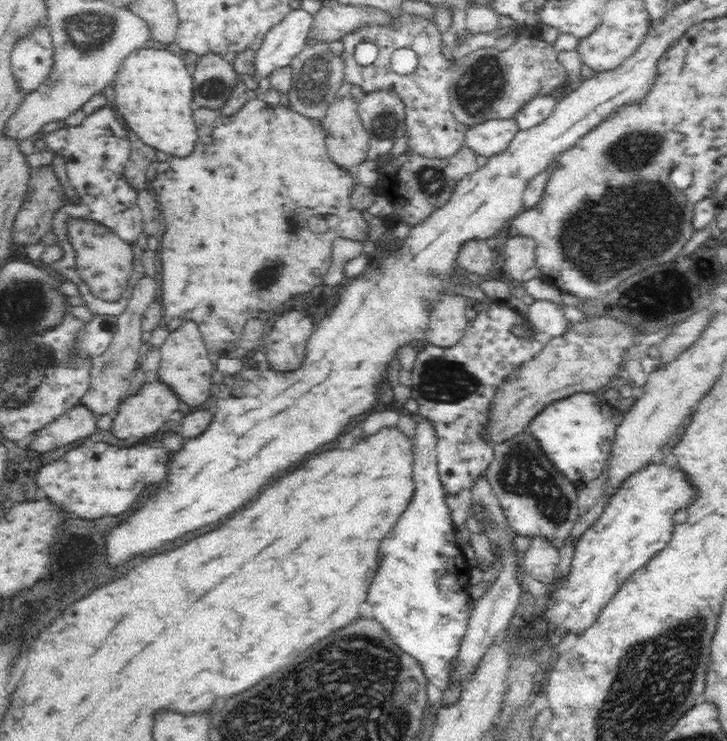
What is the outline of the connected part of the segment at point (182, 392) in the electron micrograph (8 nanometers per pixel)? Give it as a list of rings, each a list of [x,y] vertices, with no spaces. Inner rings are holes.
[[[186,321],[173,331],[170,331],[165,343],[160,346],[161,362],[157,377],[168,383],[182,400],[193,407],[200,406],[208,400],[212,372],[216,362],[210,360],[209,350],[204,342],[201,329],[196,321]]]

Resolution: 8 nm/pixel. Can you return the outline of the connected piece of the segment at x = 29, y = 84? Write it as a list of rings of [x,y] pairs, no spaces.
[[[36,28],[34,36],[36,40],[28,40],[28,44],[20,44],[20,48],[16,48],[16,72],[20,72],[20,80],[24,80],[24,88],[32,90],[43,79],[52,62],[52,43],[47,28]]]

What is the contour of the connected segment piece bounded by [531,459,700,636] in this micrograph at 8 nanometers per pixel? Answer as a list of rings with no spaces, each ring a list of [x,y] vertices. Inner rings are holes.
[[[664,459],[661,462],[650,461],[640,470],[632,473],[618,488],[618,492],[610,498],[598,520],[589,528],[588,533],[579,539],[575,546],[575,555],[569,576],[560,578],[559,582],[552,586],[554,587],[551,595],[553,597],[550,597],[549,610],[545,614],[547,622],[544,618],[540,618],[535,624],[532,624],[534,629],[531,630],[531,634],[534,636],[543,634],[545,628],[554,623],[562,624],[572,632],[584,630],[598,616],[600,608],[612,598],[623,580],[644,566],[652,557],[658,555],[668,544],[672,536],[670,534],[672,532],[670,518],[674,518],[676,512],[692,506],[696,502],[698,494],[700,494],[700,490],[696,486],[696,482],[692,480],[692,476],[684,468],[680,468],[680,465],[668,464]]]

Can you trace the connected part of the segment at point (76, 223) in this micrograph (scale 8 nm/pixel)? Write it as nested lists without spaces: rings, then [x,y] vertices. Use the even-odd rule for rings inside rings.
[[[72,220],[68,233],[76,249],[78,275],[90,285],[92,292],[106,300],[116,300],[127,291],[134,270],[134,255],[130,244],[103,224],[86,220]]]

